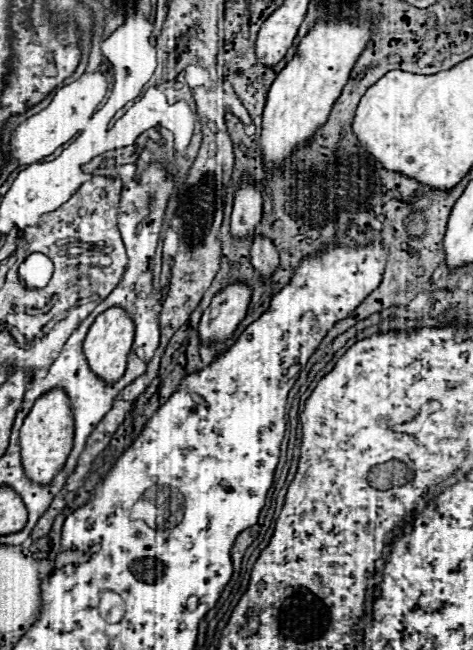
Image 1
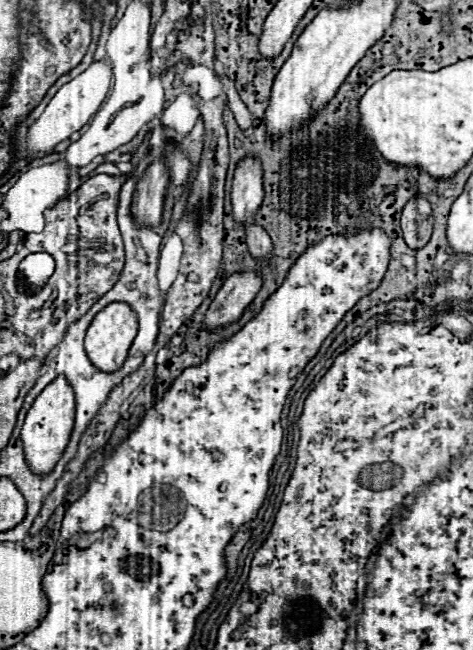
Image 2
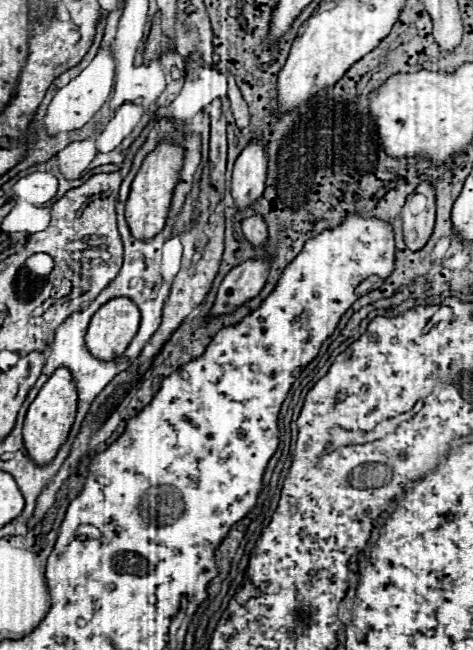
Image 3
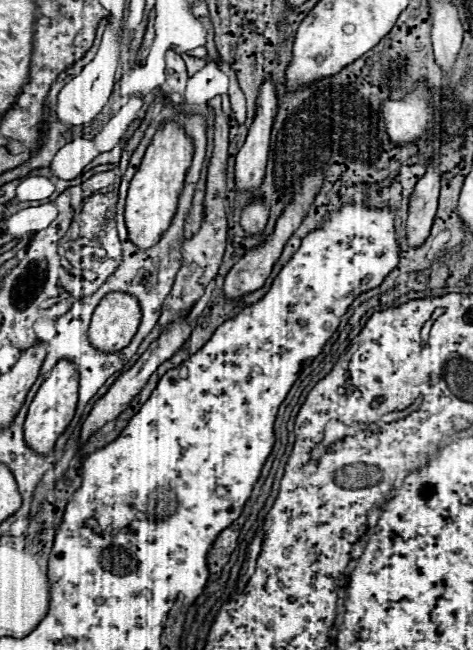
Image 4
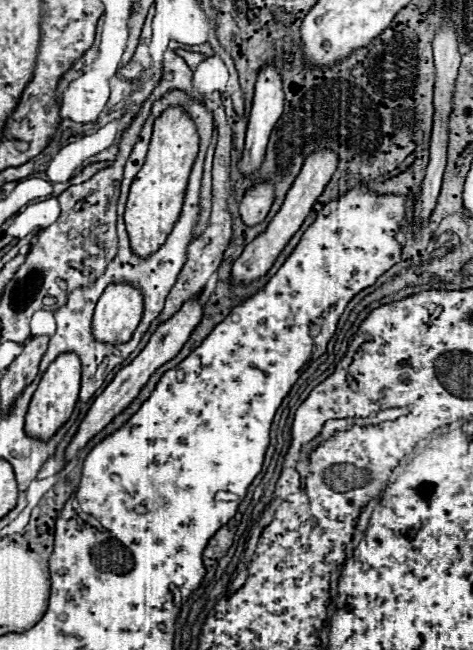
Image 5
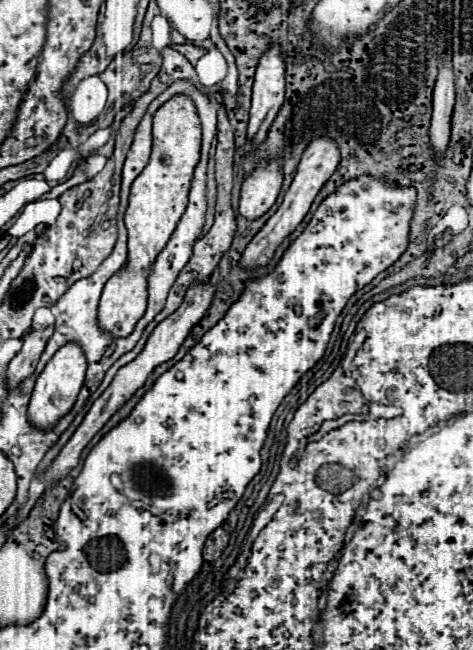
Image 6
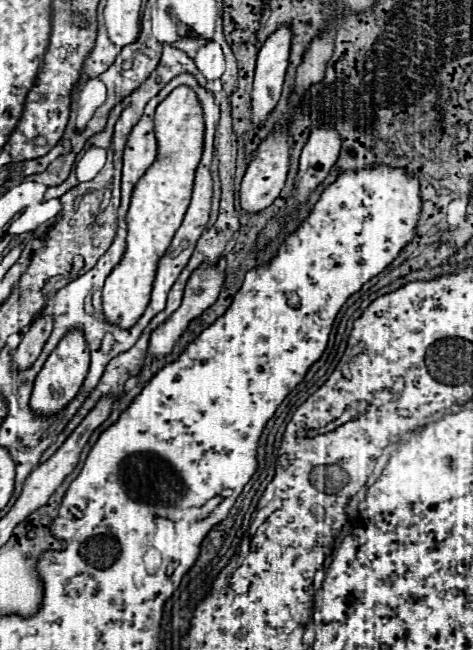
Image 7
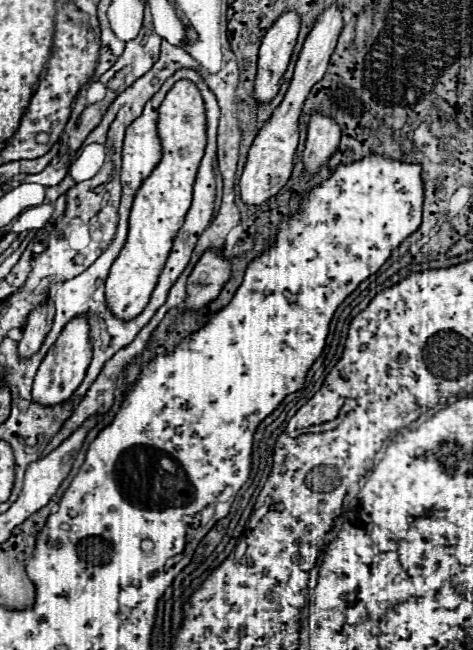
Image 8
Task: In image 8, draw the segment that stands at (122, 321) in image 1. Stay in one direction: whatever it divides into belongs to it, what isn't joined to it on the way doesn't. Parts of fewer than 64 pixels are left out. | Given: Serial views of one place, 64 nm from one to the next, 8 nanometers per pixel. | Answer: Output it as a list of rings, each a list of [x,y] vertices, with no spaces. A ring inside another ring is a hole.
[[[180,80],[168,92],[158,108],[158,136],[162,142],[162,160],[134,196],[128,222],[128,240],[106,278],[106,306],[114,316],[118,316],[118,320],[134,320],[134,316],[146,308],[172,250],[172,240],[184,224],[184,216],[192,202],[192,186],[206,148],[204,100],[196,84]]]

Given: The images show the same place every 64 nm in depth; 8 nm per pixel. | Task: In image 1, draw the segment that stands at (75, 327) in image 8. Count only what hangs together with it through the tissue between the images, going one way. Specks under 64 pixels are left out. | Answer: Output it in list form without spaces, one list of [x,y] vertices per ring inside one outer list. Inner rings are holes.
[[[54,388],[36,400],[36,404],[32,406],[30,414],[26,416],[20,428],[22,466],[26,476],[34,484],[42,484],[42,486],[52,484],[52,480],[66,464],[66,458],[72,450],[72,438],[74,438],[74,420],[72,420],[70,398],[60,388]]]

